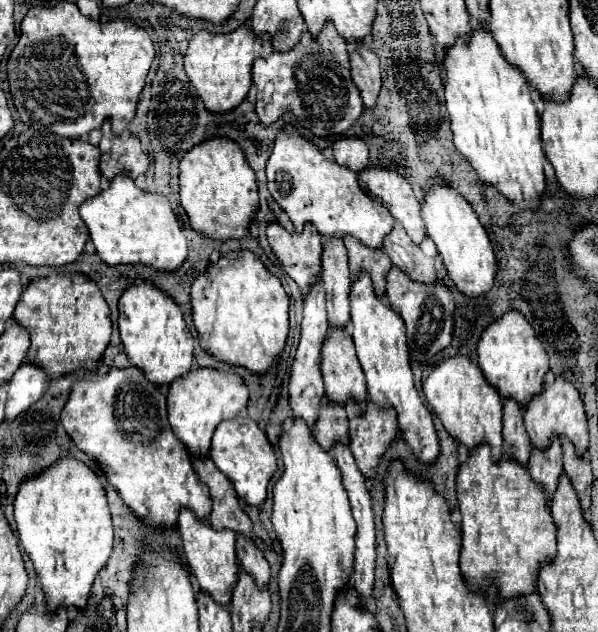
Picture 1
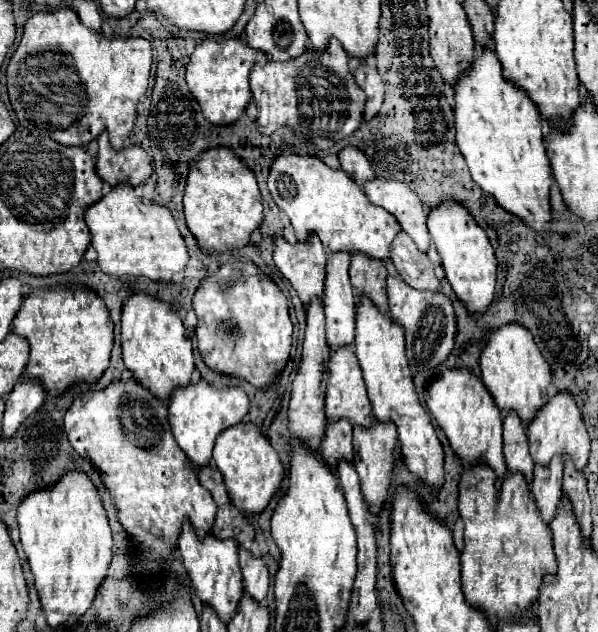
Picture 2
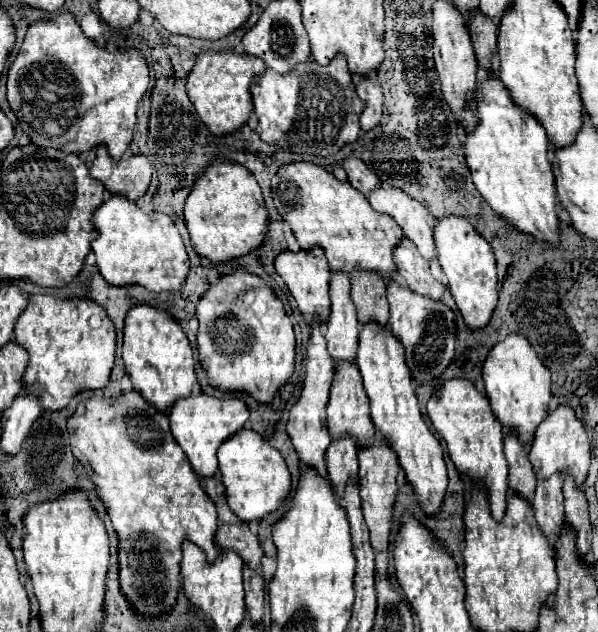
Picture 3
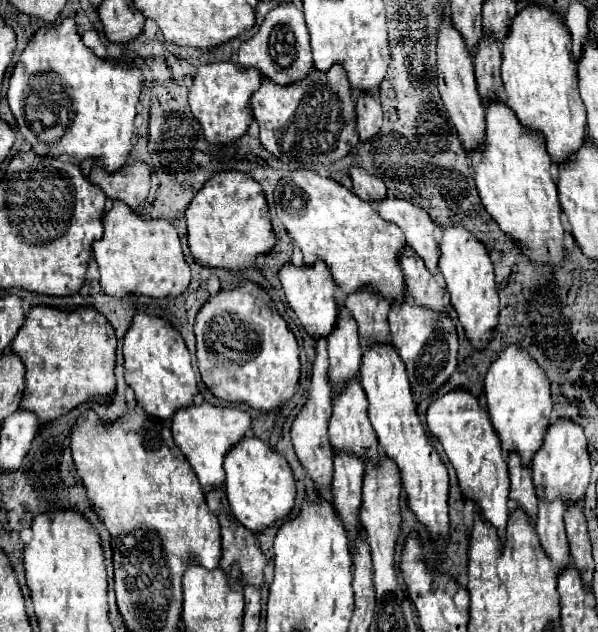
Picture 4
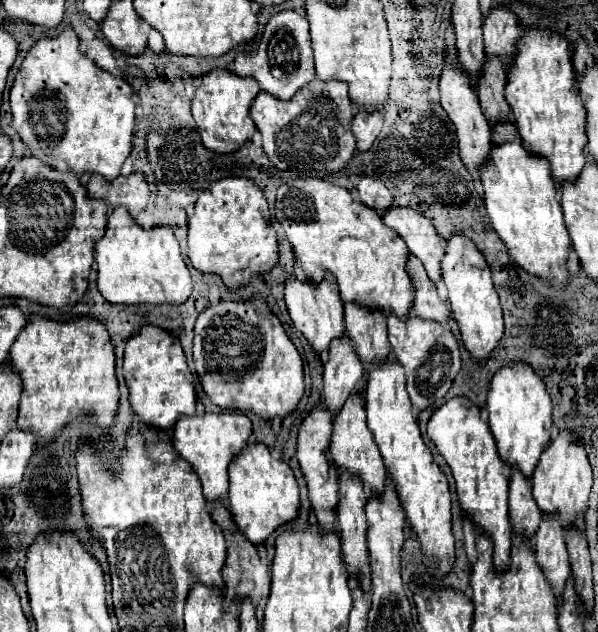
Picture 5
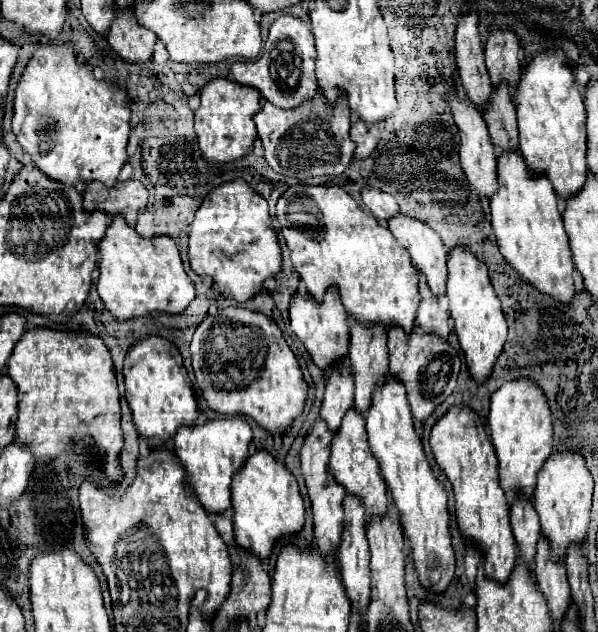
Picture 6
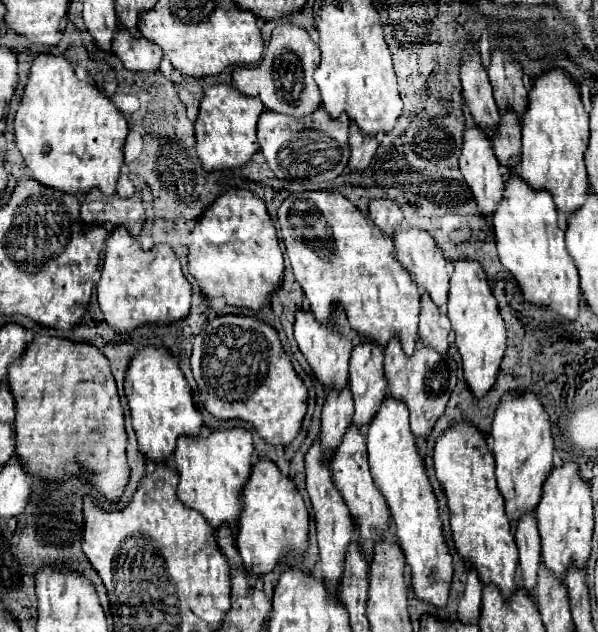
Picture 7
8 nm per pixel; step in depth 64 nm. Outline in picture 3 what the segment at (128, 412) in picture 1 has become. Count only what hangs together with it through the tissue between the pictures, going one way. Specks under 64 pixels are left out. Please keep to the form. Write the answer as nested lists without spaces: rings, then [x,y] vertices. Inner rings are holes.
[[[130,390],[130,392],[122,392],[118,398],[90,398],[86,400],[84,404],[80,404],[76,408],[76,412],[68,418],[68,436],[70,436],[70,448],[72,448],[72,454],[86,466],[86,472],[88,476],[92,478],[92,482],[96,484],[96,490],[98,490],[98,496],[102,498],[102,502],[110,508],[110,520],[112,520],[112,526],[114,530],[118,532],[118,538],[120,538],[120,586],[122,586],[122,592],[124,596],[142,612],[142,614],[148,614],[148,616],[158,616],[166,610],[170,610],[174,606],[174,600],[176,600],[176,594],[178,594],[178,574],[180,574],[180,558],[182,558],[182,542],[184,538],[198,544],[208,560],[214,560],[216,558],[216,542],[214,542],[214,532],[216,532],[216,504],[210,500],[210,496],[206,496],[202,484],[200,484],[200,478],[198,474],[192,470],[188,458],[184,456],[184,452],[178,448],[172,432],[170,432],[170,426],[168,426],[168,416],[156,408],[152,408],[152,404],[148,404],[148,400],[144,400],[144,396],[140,396],[136,390]]]

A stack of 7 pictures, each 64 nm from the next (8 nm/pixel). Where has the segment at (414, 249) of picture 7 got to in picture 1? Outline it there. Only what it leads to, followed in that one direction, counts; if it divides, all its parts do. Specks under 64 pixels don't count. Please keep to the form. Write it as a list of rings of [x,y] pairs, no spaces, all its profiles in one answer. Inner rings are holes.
[[[368,166],[366,170],[358,172],[358,182],[362,190],[372,200],[388,208],[390,214],[404,226],[408,236],[420,244],[420,240],[426,236],[426,228],[420,218],[420,202],[408,180],[396,170]]]

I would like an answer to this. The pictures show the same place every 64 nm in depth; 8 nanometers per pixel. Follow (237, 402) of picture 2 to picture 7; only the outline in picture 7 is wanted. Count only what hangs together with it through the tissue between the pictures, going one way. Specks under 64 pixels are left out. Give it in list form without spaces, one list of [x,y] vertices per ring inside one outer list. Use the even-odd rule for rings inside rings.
[[[214,428],[206,436],[180,436],[174,462],[180,474],[178,496],[180,500],[206,516],[208,524],[216,530],[222,524],[236,526],[240,516],[240,490],[250,476],[252,468],[252,434],[242,428]]]

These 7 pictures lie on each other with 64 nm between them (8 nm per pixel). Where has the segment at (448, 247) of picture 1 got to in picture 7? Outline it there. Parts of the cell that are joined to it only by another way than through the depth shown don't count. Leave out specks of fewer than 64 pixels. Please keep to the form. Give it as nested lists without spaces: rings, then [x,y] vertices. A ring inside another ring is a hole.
[[[468,258],[454,260],[454,274],[450,278],[448,292],[448,318],[456,332],[456,346],[462,356],[464,380],[476,396],[484,396],[496,382],[496,372],[506,348],[506,326],[480,262]]]

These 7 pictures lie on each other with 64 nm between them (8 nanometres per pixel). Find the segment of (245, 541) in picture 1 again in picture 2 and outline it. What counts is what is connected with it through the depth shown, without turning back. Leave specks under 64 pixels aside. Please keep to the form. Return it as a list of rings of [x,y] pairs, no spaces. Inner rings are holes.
[[[244,546],[238,548],[238,554],[240,554],[240,568],[244,574],[244,590],[256,600],[264,600],[270,584],[268,566],[262,562],[260,556],[252,554]]]

